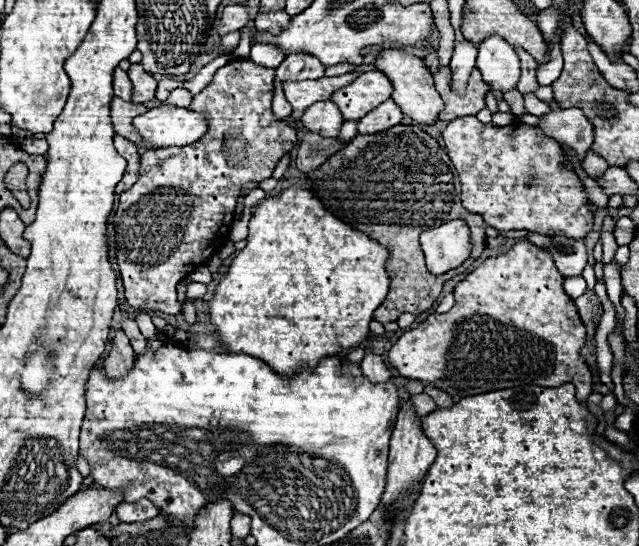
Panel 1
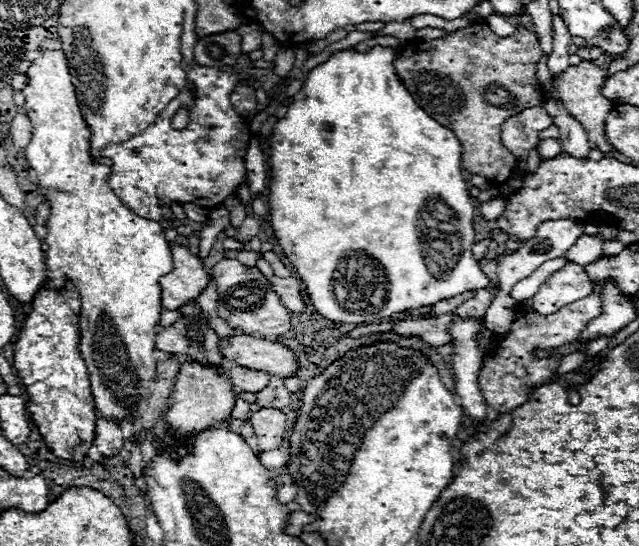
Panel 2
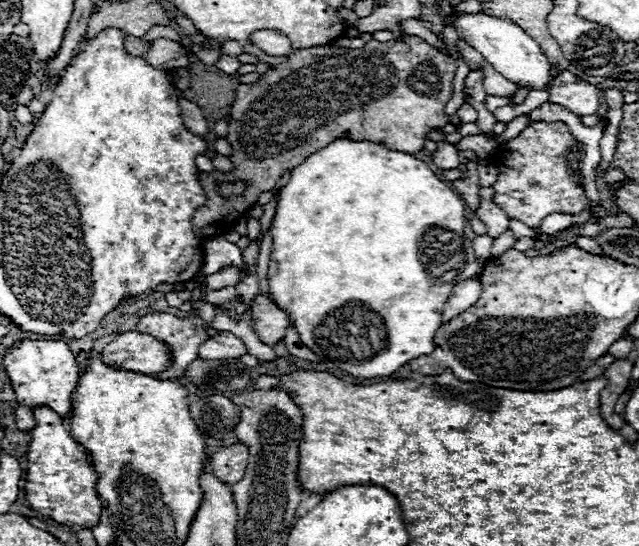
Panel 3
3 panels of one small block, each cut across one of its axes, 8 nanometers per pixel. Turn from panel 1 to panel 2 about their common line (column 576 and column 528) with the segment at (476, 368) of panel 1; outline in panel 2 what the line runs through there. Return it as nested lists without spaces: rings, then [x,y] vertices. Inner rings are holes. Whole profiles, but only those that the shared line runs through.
[[[594,292],[582,300],[576,300],[574,304],[564,306],[562,310],[558,310],[552,316],[540,316],[540,314],[520,306],[510,334],[504,340],[496,342],[494,356],[484,360],[484,366],[478,374],[480,392],[486,400],[486,404],[494,412],[510,412],[510,410],[522,406],[530,398],[530,390],[534,386],[546,384],[554,376],[554,372],[560,364],[560,360],[556,356],[546,358],[546,360],[534,358],[534,350],[536,348],[548,350],[548,348],[562,346],[562,342],[574,342],[578,338],[578,334],[586,328],[586,324],[596,316],[600,316],[600,292]]]

